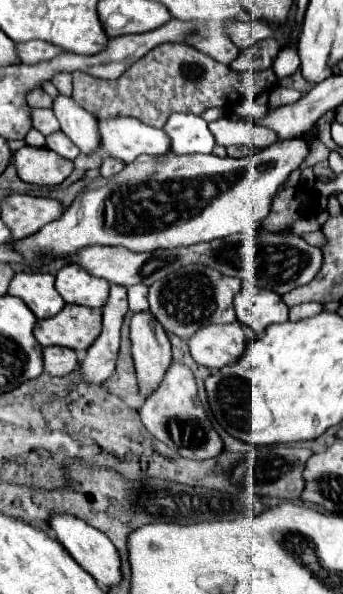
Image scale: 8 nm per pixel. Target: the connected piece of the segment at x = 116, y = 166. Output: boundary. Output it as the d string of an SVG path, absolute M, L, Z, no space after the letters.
M106 157L102 167L100 167L100 177L112 177L112 175L118 175L120 171L124 169L124 163L118 161L118 159L112 159L112 157Z

